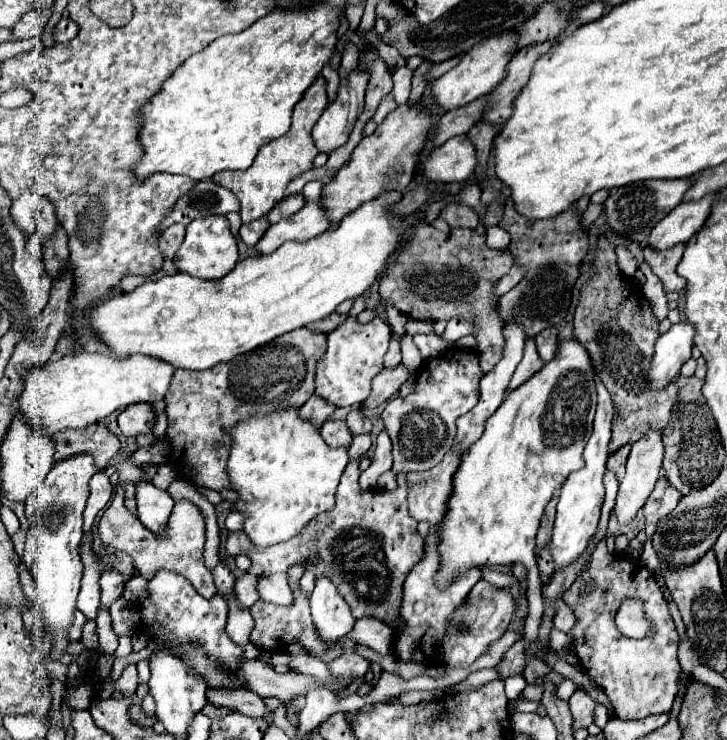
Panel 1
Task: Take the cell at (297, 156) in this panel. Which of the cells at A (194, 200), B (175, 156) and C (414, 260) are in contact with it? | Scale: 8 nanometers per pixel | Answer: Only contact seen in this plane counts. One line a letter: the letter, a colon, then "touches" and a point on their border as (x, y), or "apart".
A: touches (229, 190)
B: touches (273, 139)
C: apart

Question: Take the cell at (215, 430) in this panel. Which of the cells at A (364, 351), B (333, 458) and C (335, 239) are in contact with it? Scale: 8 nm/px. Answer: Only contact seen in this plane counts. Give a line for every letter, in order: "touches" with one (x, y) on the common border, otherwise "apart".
A: touches (318, 362)
B: touches (238, 422)
C: touches (240, 354)

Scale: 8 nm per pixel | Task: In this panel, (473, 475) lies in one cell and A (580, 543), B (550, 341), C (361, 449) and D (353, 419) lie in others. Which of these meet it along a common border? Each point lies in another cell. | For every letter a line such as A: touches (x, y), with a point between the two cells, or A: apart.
A: touches (589, 437)
B: touches (554, 354)
C: apart
D: apart

